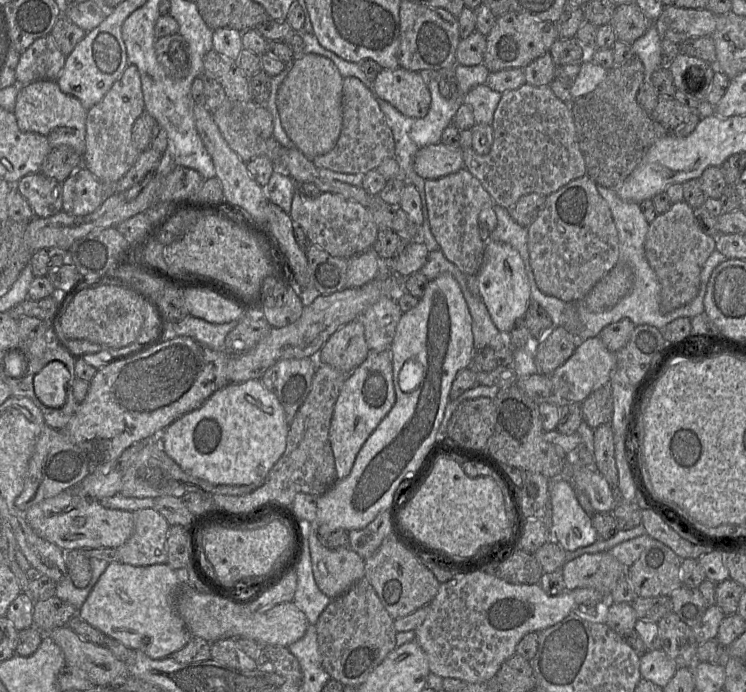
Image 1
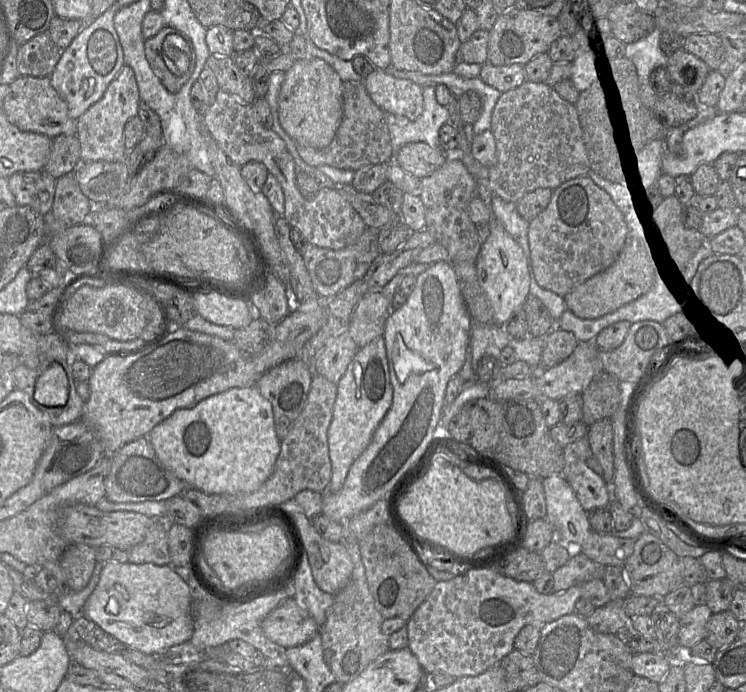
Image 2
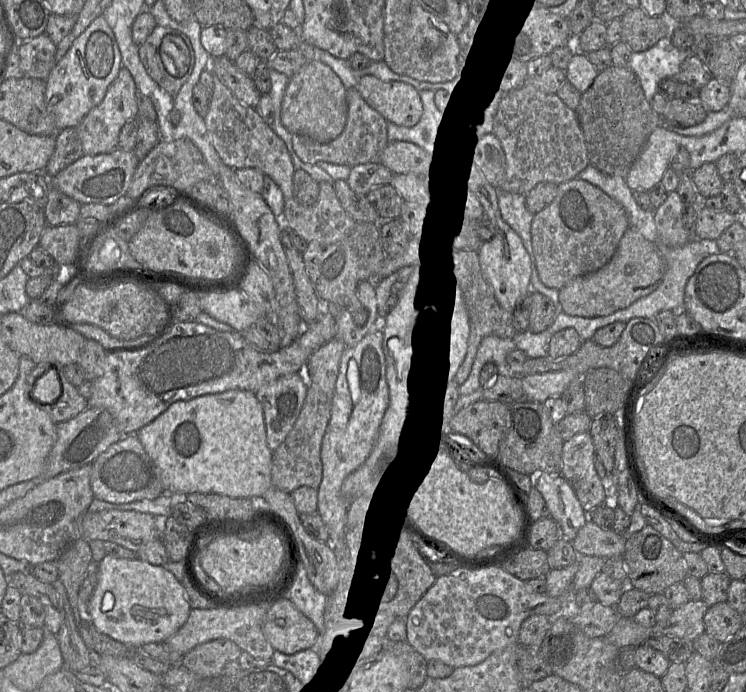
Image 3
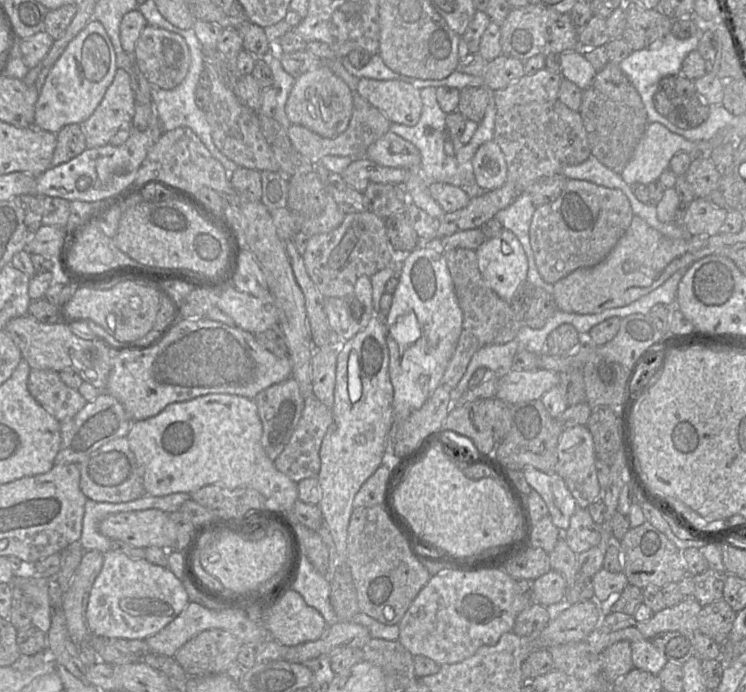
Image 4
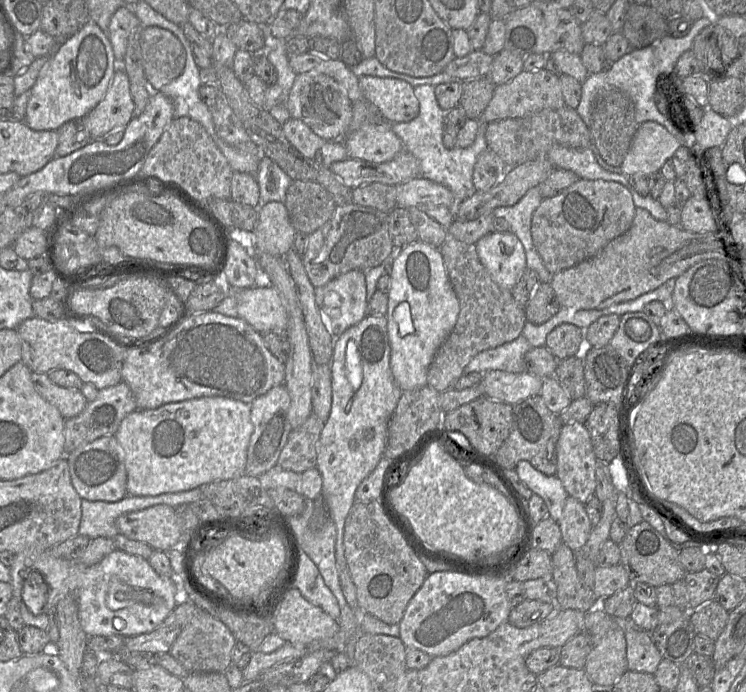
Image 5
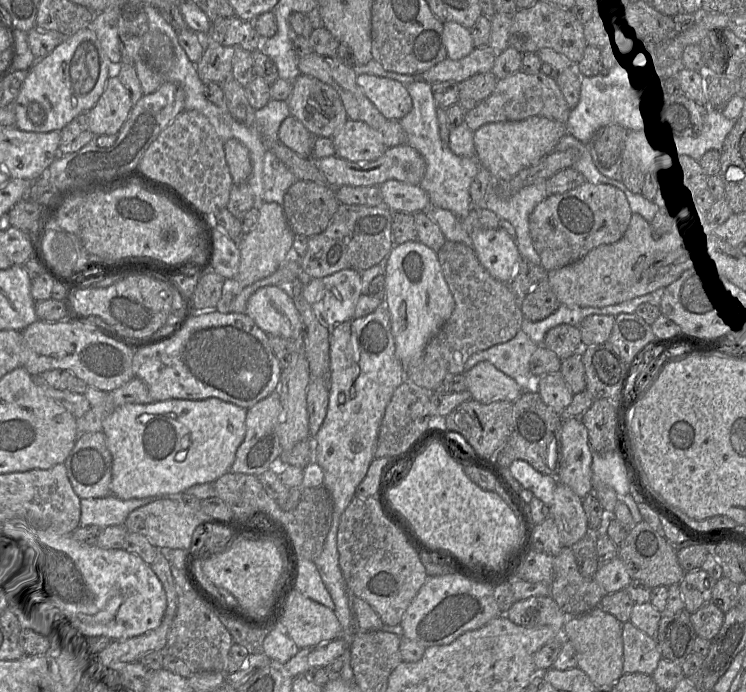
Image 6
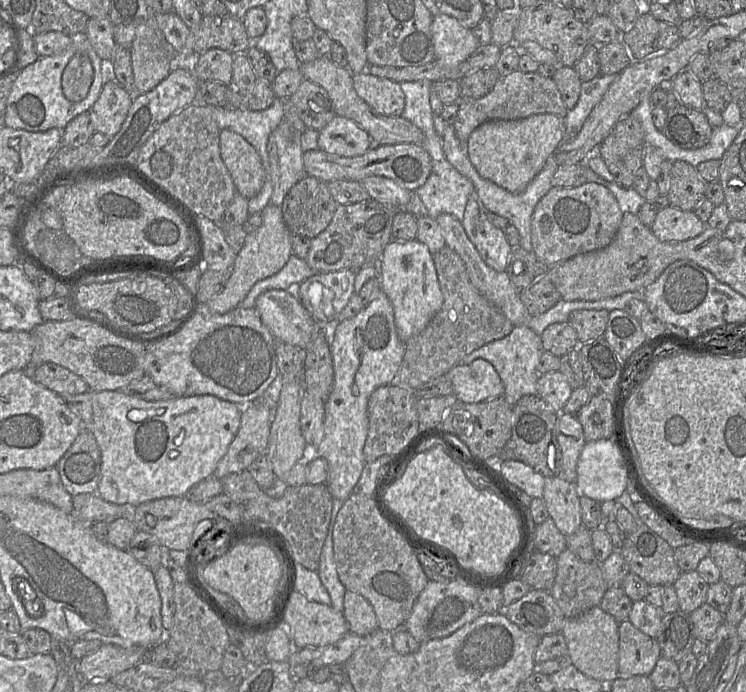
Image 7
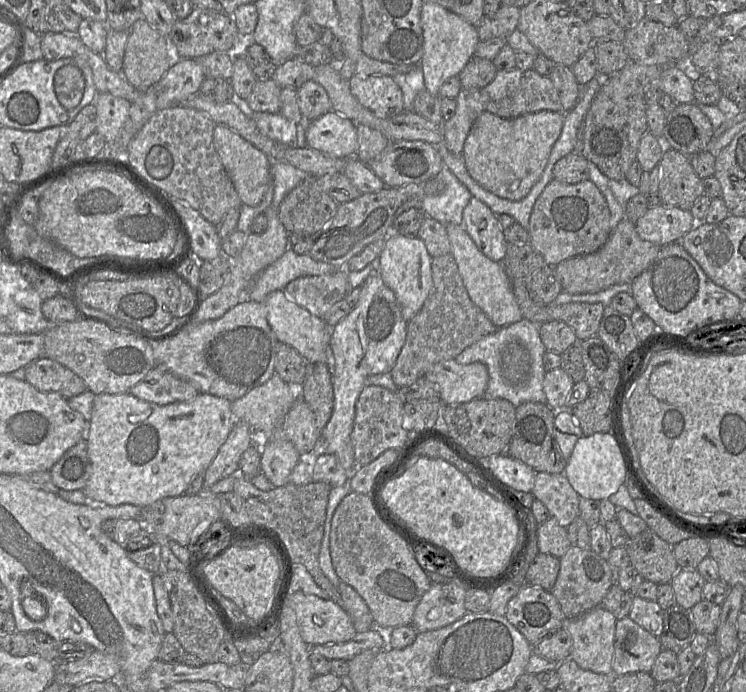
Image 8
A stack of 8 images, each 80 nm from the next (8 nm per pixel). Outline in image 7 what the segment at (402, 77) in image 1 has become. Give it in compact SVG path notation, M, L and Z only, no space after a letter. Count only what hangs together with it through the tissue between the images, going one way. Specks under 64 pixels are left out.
M363 71L353 74L353 86L358 96L378 114L385 116L402 114L405 95L396 81Z

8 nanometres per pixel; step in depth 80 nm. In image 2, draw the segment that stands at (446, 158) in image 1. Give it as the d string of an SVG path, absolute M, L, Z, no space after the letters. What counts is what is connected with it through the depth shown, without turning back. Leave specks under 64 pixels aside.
M414 142L403 146L395 156L394 160L404 171L419 179L423 179L442 167L447 158L448 154L441 149L432 148L425 142Z

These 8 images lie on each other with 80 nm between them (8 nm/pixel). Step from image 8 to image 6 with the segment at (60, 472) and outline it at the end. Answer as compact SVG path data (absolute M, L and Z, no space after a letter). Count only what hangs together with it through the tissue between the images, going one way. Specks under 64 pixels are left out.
M102 432L79 434L63 463L73 491L80 499L111 494L112 455Z

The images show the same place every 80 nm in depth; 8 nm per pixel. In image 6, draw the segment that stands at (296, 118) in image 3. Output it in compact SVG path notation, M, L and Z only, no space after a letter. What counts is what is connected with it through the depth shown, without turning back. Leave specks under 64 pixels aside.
M311 76L296 78L287 103L290 115L316 137L332 138L348 120L338 92Z

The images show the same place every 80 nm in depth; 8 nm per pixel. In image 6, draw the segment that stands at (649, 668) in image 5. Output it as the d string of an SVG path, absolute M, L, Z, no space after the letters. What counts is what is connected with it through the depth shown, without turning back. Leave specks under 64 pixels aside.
M631 621L623 623L623 671L652 675L662 654L655 637L638 629Z

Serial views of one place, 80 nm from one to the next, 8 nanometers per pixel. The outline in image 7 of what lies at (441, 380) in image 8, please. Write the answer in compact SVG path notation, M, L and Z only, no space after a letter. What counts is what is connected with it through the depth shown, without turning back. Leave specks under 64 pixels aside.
M477 359L470 365L457 365L444 376L452 383L458 403L480 403L504 397L503 382L494 366Z

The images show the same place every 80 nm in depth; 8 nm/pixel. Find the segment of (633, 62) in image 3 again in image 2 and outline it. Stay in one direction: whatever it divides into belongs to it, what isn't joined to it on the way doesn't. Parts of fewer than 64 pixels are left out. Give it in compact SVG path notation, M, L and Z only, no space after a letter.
M655 28L647 36L627 44L626 59L631 59L636 65L641 87L650 82L650 76L656 68L667 64L668 56L660 47L662 34L663 31Z

